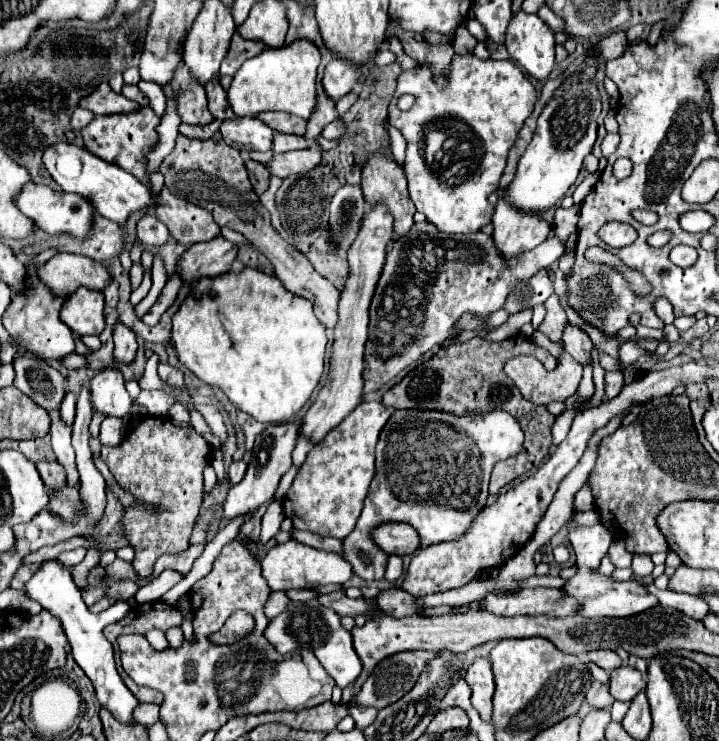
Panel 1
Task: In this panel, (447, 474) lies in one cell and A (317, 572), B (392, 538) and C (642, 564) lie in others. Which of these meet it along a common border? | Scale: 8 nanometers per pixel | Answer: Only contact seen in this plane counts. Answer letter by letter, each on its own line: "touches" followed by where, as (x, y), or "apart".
A: touches (349, 563)
B: touches (393, 521)
C: apart

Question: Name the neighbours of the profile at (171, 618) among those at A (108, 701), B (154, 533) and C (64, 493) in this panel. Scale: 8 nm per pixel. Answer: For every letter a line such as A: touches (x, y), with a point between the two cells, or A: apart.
A: touches (110, 624)
B: apart
C: apart

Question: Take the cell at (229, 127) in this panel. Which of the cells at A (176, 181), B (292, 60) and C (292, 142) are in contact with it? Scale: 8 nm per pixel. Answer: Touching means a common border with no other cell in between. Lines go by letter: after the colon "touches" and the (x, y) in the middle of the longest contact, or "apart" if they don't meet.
A: touches (226, 142)
B: touches (245, 116)
C: touches (272, 141)

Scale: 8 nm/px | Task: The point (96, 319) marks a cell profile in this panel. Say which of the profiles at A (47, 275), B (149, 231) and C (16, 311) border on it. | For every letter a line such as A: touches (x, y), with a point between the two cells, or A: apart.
A: touches (84, 287)
B: apart
C: touches (63, 321)

